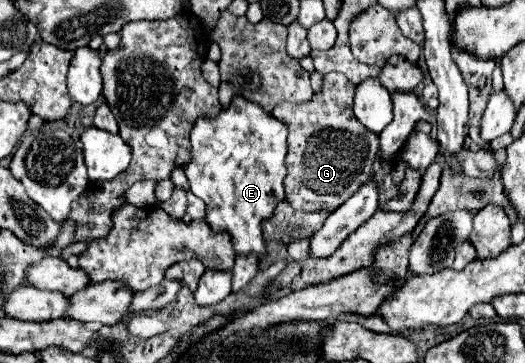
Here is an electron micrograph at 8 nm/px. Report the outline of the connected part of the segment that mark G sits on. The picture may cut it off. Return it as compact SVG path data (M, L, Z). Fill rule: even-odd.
M331 72L323 76L323 86L313 94L309 102L293 104L279 102L273 110L277 120L283 120L289 126L289 152L287 152L287 176L285 176L285 198L297 210L335 210L357 190L361 182L377 178L383 188L387 176L387 200L395 196L397 184L405 174L405 164L399 156L391 164L379 160L379 136L371 130L365 130L353 114L355 84L345 78L345 74ZM393 170L397 170L393 174ZM391 176L397 180L389 184Z

